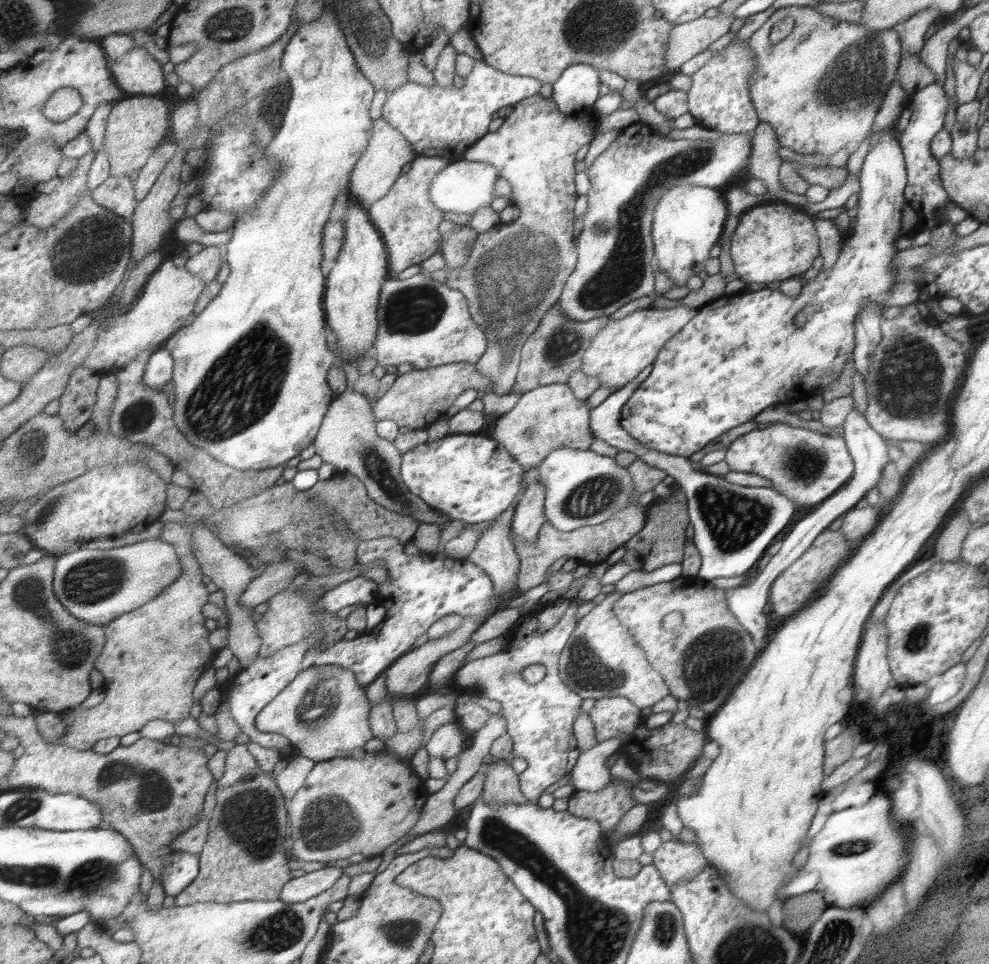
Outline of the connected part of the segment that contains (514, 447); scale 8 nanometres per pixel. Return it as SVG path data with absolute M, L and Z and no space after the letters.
M549 384L527 390L513 406L511 412L503 414L493 428L493 440L509 448L509 452L523 464L523 468L537 468L557 448L591 450L595 434L591 432L593 406L575 396L571 384Z

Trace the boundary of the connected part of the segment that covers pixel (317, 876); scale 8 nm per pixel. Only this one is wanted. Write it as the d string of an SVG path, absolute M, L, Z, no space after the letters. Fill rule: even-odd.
M335 866L317 870L317 872L309 872L301 878L293 878L285 886L281 900L303 904L303 902L323 894L323 890L327 890L329 886L335 886L341 878L343 878L343 872L339 872Z

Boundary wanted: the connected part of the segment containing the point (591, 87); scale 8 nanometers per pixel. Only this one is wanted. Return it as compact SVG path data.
M575 64L563 72L555 84L555 102L565 116L577 116L585 110L595 108L601 90L601 70L591 64Z

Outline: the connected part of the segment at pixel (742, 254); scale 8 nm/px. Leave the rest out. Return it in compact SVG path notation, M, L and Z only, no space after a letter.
M787 202L755 206L749 212L743 212L737 222L739 224L731 238L731 260L735 264L735 272L747 286L769 286L771 282L787 282L797 278L799 274L805 274L813 266L813 260L821 254L819 238L813 228L815 218Z

